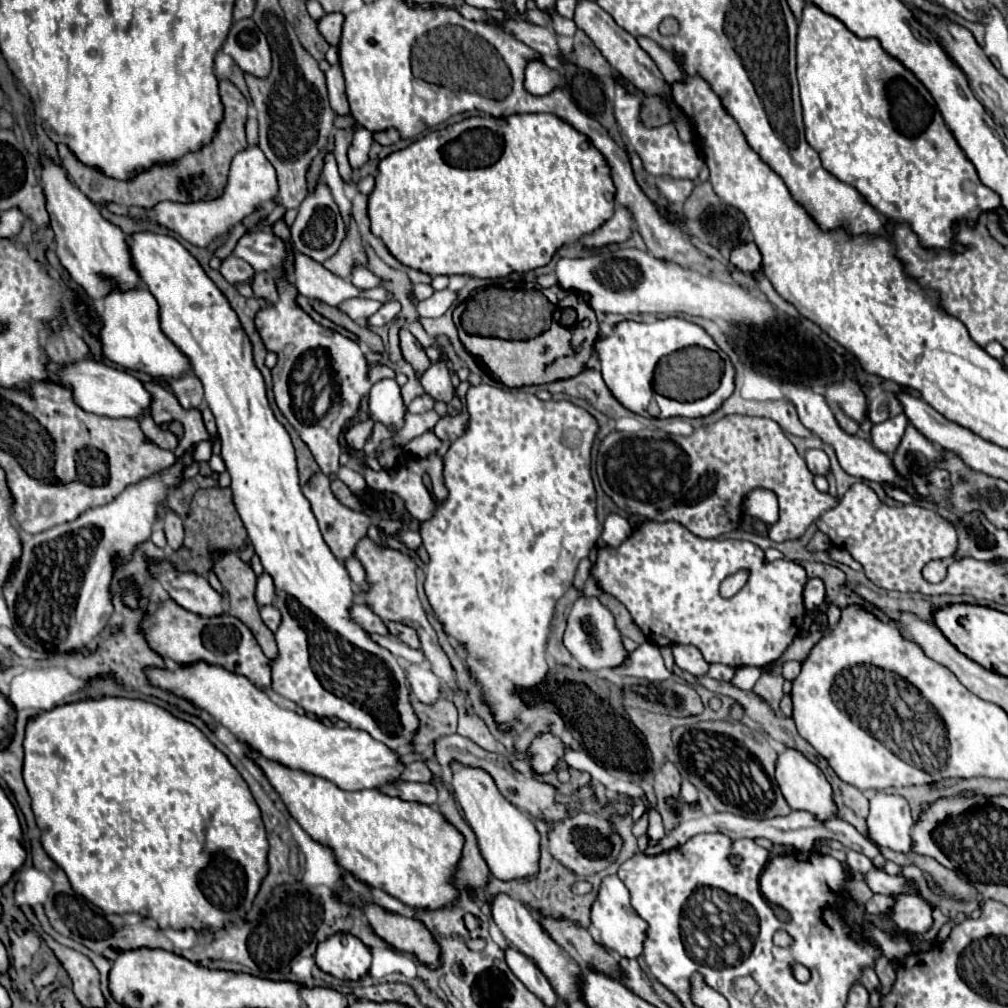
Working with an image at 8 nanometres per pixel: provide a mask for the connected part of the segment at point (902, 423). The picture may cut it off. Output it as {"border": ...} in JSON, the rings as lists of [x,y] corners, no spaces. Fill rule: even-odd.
{"border":[[[904,414],[872,426],[872,432],[870,432],[872,444],[884,454],[892,454],[896,450],[896,446],[900,444],[900,438],[902,438],[906,426],[908,426],[908,420]]]}

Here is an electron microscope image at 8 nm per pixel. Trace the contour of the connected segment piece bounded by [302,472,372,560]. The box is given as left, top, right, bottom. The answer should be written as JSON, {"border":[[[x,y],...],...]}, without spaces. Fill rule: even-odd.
{"border":[[[318,472],[314,474],[304,486],[302,486],[302,494],[308,498],[310,506],[312,506],[312,512],[318,520],[318,526],[320,526],[320,532],[322,532],[322,538],[326,542],[326,546],[332,550],[332,554],[338,558],[338,560],[344,560],[344,558],[350,558],[352,552],[354,552],[354,546],[360,538],[364,538],[368,526],[372,524],[372,520],[364,514],[364,512],[356,512],[348,506],[344,506],[342,502],[338,502],[330,490],[330,480],[326,474]]]}

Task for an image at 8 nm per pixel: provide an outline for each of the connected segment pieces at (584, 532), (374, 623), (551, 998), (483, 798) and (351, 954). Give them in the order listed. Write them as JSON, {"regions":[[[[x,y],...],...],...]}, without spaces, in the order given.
{"regions":[[[[488,384],[480,386],[470,386],[466,394],[466,410],[470,414],[466,432],[458,436],[448,452],[444,454],[444,486],[448,490],[446,500],[436,500],[434,504],[434,514],[430,520],[422,522],[420,534],[424,540],[424,548],[430,554],[430,562],[426,566],[426,582],[424,590],[426,596],[434,608],[436,618],[444,624],[444,630],[454,636],[464,652],[470,668],[474,670],[474,676],[484,684],[488,706],[500,724],[502,730],[508,730],[514,726],[518,712],[524,708],[522,698],[516,694],[520,688],[534,688],[540,684],[548,672],[548,664],[544,658],[546,650],[546,640],[548,640],[548,630],[550,622],[554,616],[554,604],[556,600],[572,586],[578,562],[582,558],[588,558],[590,550],[594,548],[596,540],[602,534],[602,524],[596,518],[596,490],[590,474],[590,450],[592,442],[598,434],[598,420],[586,412],[584,408],[568,402],[568,400],[538,400],[534,394],[520,392],[520,390],[508,390],[508,388],[496,388]]],[[[352,604],[350,606],[350,620],[356,622],[366,632],[376,632],[376,634],[388,636],[388,630],[384,628],[384,622],[364,604]]],[[[506,946],[504,948],[504,958],[506,964],[510,966],[510,970],[516,974],[516,978],[536,996],[540,996],[544,1000],[544,1004],[554,1006],[558,1002],[556,992],[552,990],[550,982],[546,980],[546,976],[542,974],[542,970],[534,964],[532,958],[528,958],[526,954],[522,954],[520,950],[516,950],[514,946]]],[[[454,760],[450,762],[450,772],[452,772],[450,784],[456,792],[456,800],[460,802],[466,820],[470,822],[470,828],[478,838],[480,852],[488,862],[490,872],[500,880],[534,876],[538,868],[538,856],[540,856],[538,854],[540,836],[534,824],[530,822],[530,818],[500,794],[494,778],[486,770],[464,766],[462,762]]],[[[338,932],[318,944],[314,960],[318,968],[336,978],[358,980],[368,972],[372,954],[368,946],[356,936]]]]}

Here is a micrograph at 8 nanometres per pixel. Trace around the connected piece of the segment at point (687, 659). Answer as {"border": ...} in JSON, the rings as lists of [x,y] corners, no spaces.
{"border":[[[676,644],[676,646],[672,646],[672,656],[674,656],[674,662],[678,668],[694,674],[696,678],[706,676],[708,668],[710,668],[710,664],[700,656],[700,650],[696,646]]]}

